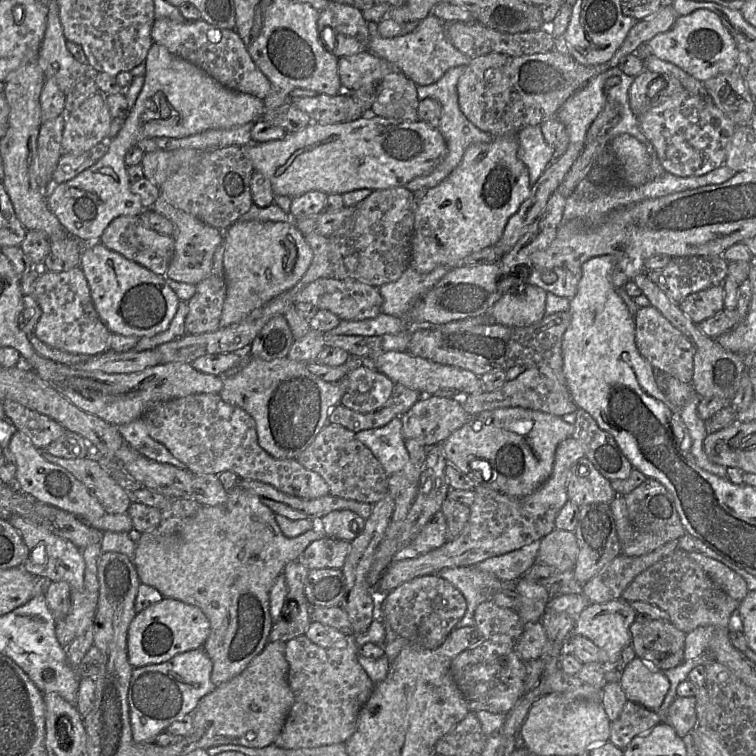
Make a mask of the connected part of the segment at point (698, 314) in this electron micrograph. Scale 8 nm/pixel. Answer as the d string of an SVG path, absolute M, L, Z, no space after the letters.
M714 286L690 294L678 305L695 324L700 324L724 309L723 287Z

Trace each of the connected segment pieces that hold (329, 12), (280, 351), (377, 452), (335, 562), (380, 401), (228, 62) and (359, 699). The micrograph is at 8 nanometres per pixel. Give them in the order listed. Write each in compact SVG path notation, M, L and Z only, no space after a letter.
M337 2L319 11L318 32L324 48L340 58L369 51L369 30L361 10Z
M284 315L272 317L249 345L251 358L265 361L284 358L295 339Z
M400 417L385 426L356 432L355 436L371 450L388 476L401 471L410 460Z
M325 536L311 542L298 560L309 569L341 569L350 549L350 542Z
M369 363L355 367L341 381L330 383L344 383L345 392L340 404L360 413L374 412L383 407L395 385L386 375L375 370Z
M169 18L155 19L151 37L170 53L181 57L205 71L228 89L264 99L271 91L267 76L255 65L243 40L235 30L217 28L199 19L177 22Z
M305 635L285 642L285 657L289 664L288 683L294 694L294 704L273 745L283 749L314 748L345 743L353 735L359 711L375 687L375 683L358 663L358 649L354 637L351 637L348 645L344 647L324 648L313 643Z

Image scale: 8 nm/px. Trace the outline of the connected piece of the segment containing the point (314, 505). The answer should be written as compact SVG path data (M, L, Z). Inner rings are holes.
M239 479L236 487L256 494L261 502L275 514L291 520L306 519L318 521L324 515L336 510L350 510L364 519L372 512L372 504L344 499L333 495L305 500L287 495L270 484L251 479Z

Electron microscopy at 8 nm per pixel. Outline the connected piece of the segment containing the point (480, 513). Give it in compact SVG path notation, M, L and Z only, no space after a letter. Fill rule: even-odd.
M569 437L556 448L550 477L532 494L516 498L487 487L476 487L475 500L469 507L469 520L460 535L426 553L405 553L397 557L380 578L377 591L385 594L416 577L438 574L446 568L474 566L488 558L507 554L542 539L555 529L556 516L568 501L567 480L571 468L582 457L585 457L582 445Z

